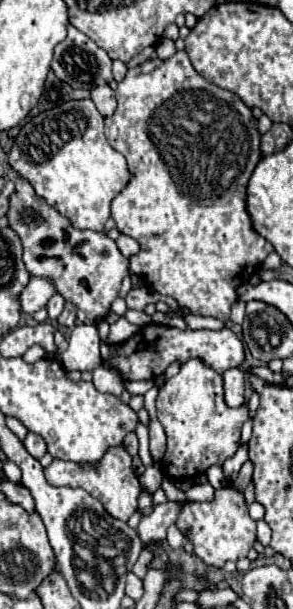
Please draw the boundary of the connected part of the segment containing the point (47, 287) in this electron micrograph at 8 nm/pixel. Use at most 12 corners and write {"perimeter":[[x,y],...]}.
{"perimeter":[[33,276],[21,294],[21,310],[43,308],[55,288],[51,280]]}

